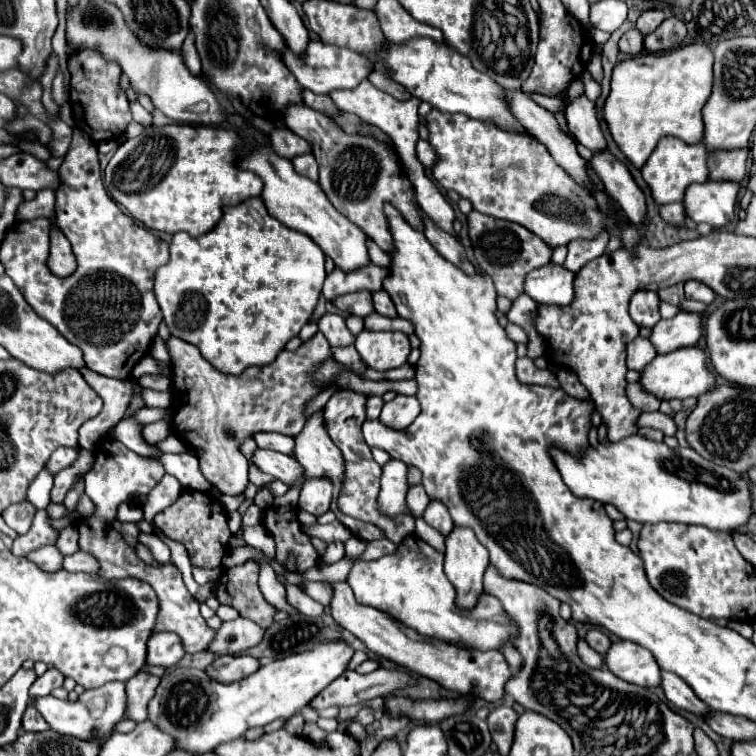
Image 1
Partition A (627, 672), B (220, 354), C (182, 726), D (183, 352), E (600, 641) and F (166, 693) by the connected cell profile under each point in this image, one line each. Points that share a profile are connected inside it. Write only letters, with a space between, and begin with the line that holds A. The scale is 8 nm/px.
A
B
C F
D
E

